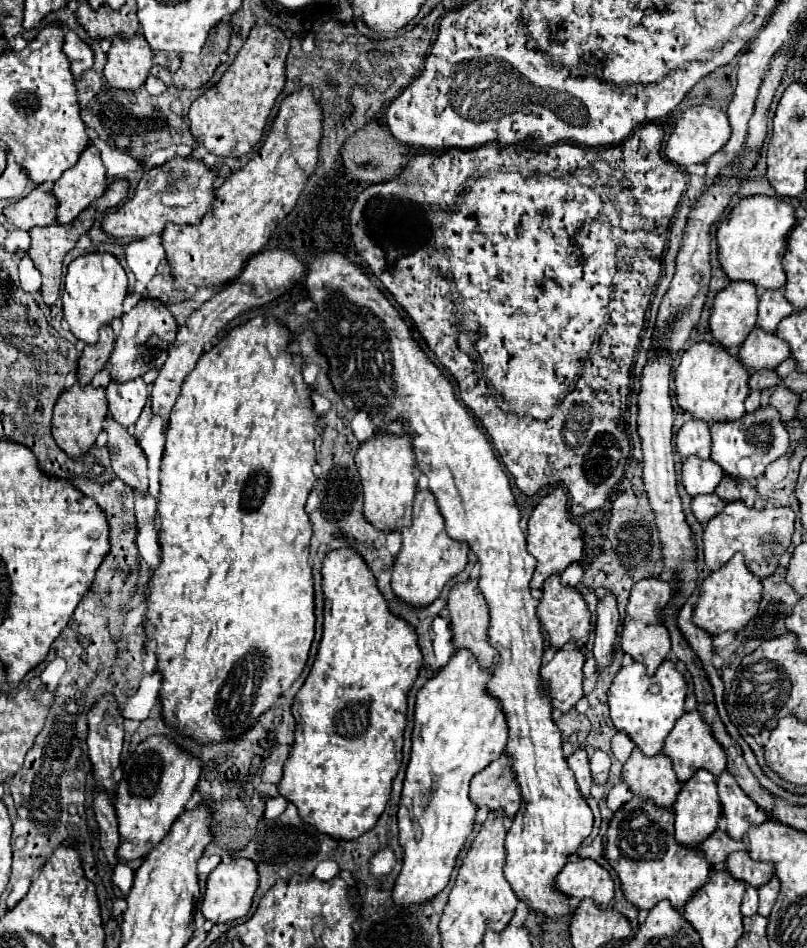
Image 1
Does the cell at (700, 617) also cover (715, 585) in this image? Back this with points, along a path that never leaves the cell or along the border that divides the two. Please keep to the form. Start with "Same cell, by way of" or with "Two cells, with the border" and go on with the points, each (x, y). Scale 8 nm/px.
Same cell, by way of (708, 601)

